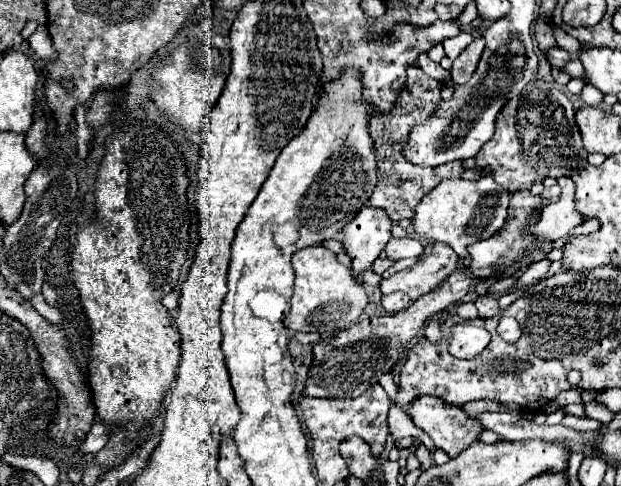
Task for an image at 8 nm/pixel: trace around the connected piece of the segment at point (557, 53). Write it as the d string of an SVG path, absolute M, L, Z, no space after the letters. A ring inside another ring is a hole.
M553 47L551 51L547 51L547 59L553 67L565 67L569 63L569 53L561 47Z

